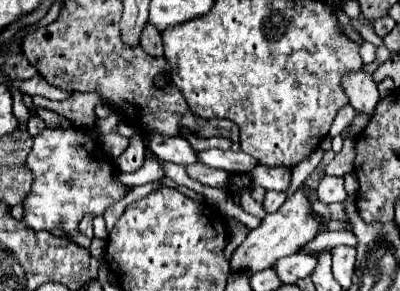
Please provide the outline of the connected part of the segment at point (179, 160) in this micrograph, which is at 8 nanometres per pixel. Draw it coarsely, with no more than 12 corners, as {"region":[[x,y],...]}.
{"region":[[144,138],[162,160],[174,164],[198,162],[198,152],[182,138]]}

